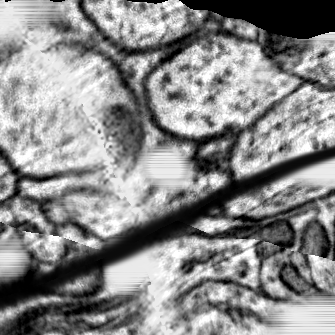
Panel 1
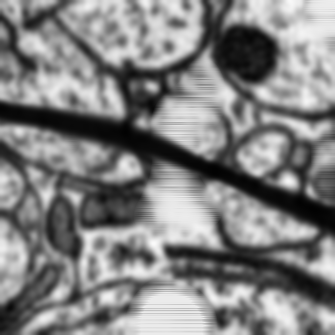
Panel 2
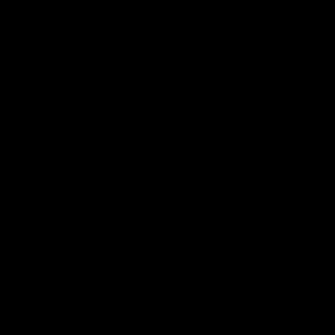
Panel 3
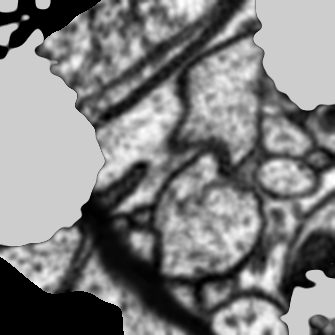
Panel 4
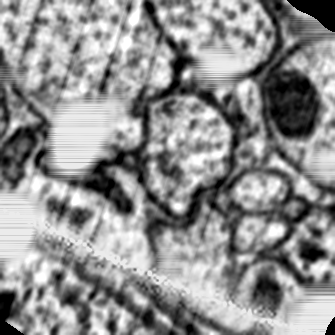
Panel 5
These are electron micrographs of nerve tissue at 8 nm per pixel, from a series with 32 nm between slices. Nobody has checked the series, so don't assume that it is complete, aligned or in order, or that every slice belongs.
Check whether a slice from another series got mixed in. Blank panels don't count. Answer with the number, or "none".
none

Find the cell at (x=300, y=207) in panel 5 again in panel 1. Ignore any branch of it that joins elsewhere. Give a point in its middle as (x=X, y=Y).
(x=57, y=214)

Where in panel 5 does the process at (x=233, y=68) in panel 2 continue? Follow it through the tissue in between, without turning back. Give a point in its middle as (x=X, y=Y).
(x=332, y=111)

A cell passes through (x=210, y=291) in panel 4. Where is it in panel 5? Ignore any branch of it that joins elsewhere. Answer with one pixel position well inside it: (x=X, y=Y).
(x=191, y=77)

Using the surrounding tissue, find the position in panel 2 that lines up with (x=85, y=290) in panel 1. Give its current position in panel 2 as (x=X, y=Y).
(x=239, y=245)

